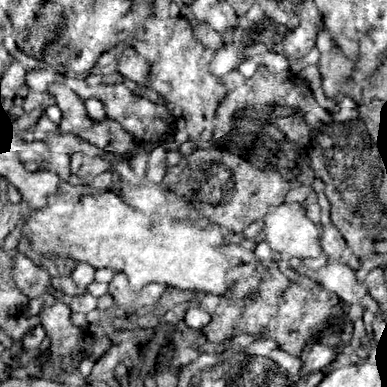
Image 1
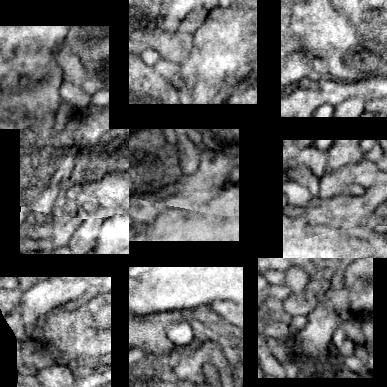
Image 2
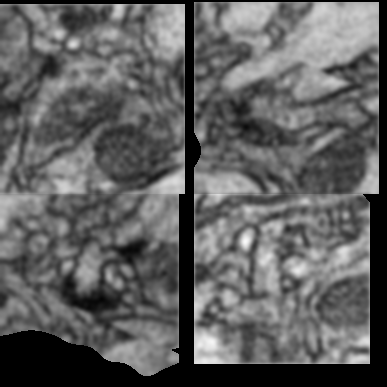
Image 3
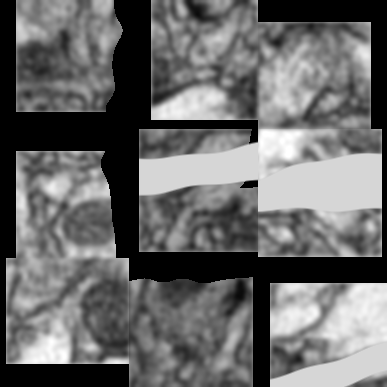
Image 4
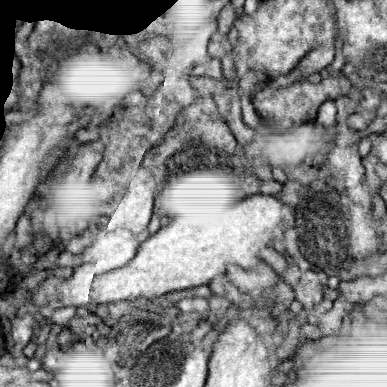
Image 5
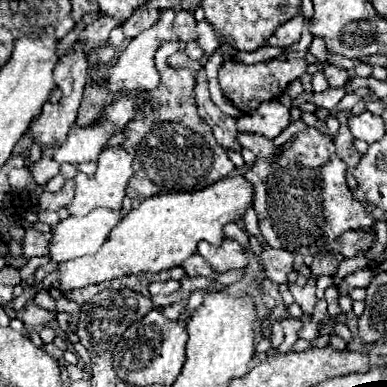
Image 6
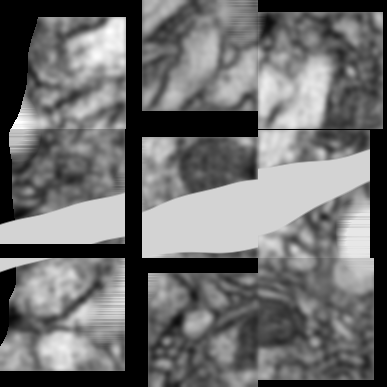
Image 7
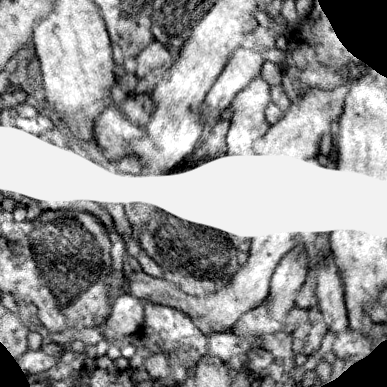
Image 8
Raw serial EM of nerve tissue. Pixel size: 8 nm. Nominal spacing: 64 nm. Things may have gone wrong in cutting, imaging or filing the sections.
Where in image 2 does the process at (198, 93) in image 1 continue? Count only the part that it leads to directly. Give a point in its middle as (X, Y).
(223, 49)

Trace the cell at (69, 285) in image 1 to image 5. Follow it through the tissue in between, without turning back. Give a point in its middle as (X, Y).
(368, 266)

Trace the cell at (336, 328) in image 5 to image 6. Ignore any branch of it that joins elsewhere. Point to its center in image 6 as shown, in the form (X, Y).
(305, 296)

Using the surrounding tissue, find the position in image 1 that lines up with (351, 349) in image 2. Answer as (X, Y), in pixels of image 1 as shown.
(26, 344)

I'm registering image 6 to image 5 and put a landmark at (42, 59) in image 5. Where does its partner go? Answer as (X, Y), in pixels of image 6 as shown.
(13, 18)

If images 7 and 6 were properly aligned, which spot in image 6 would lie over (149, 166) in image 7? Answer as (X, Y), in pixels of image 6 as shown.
(164, 87)

